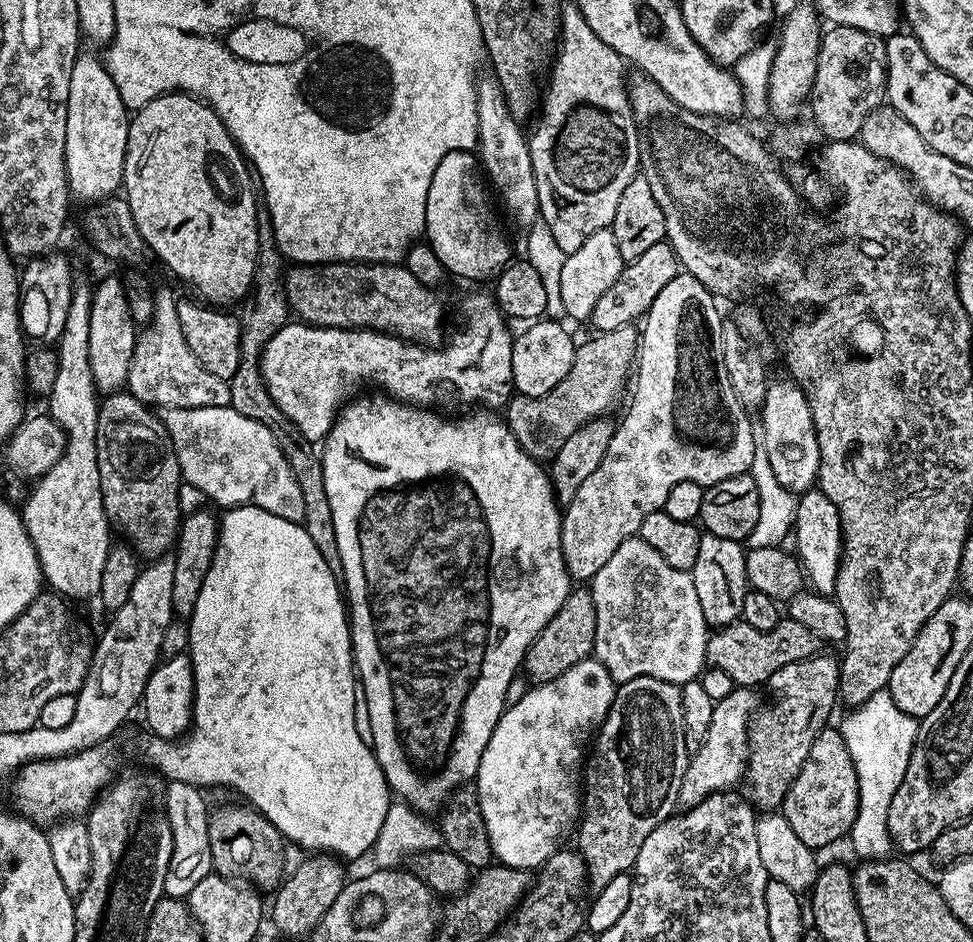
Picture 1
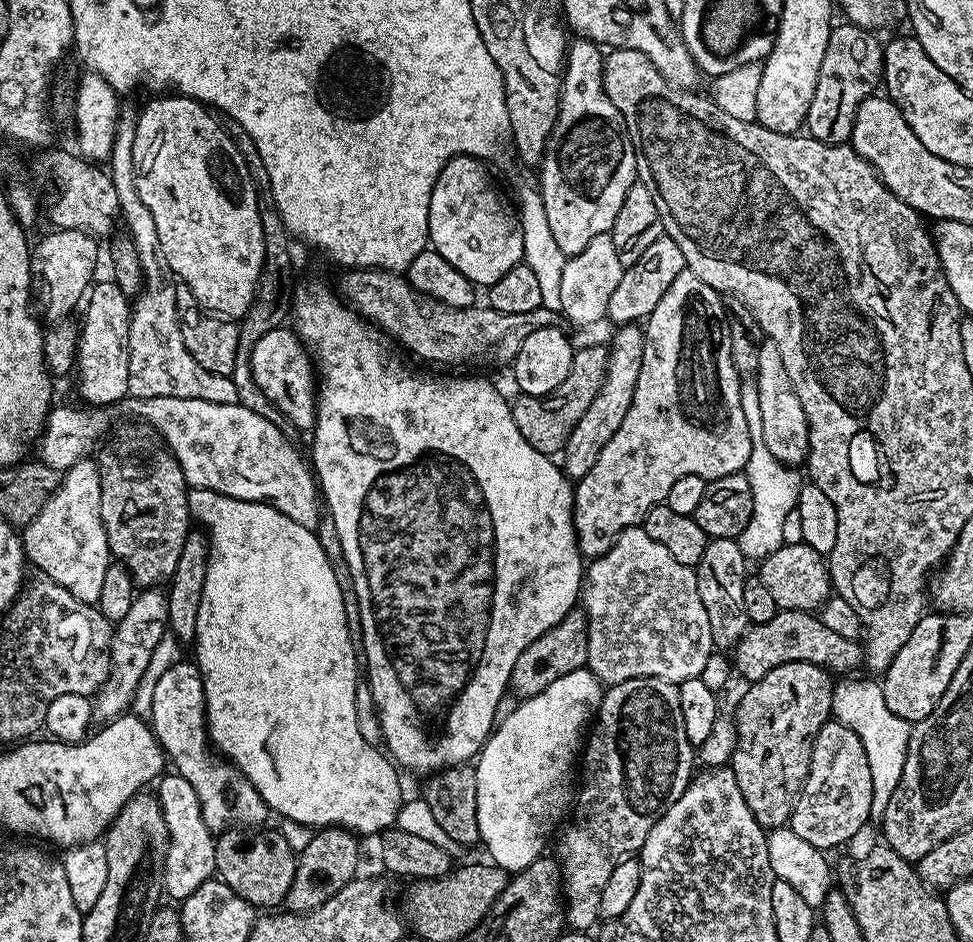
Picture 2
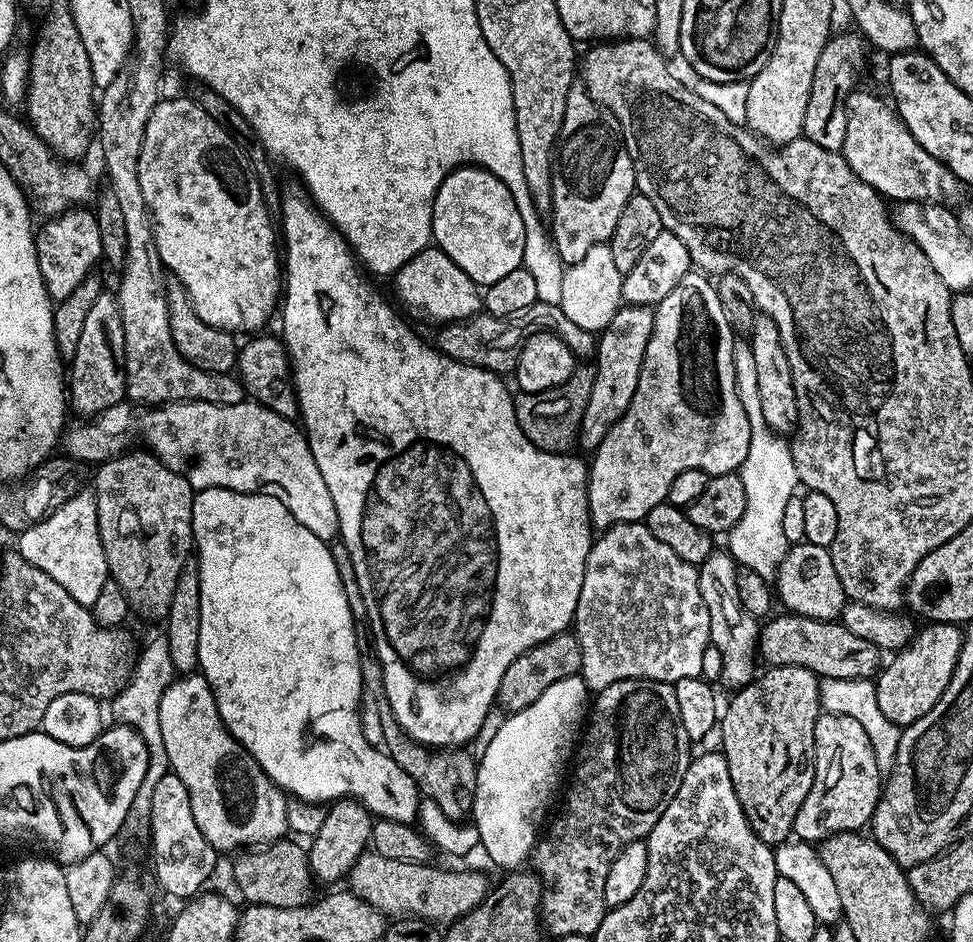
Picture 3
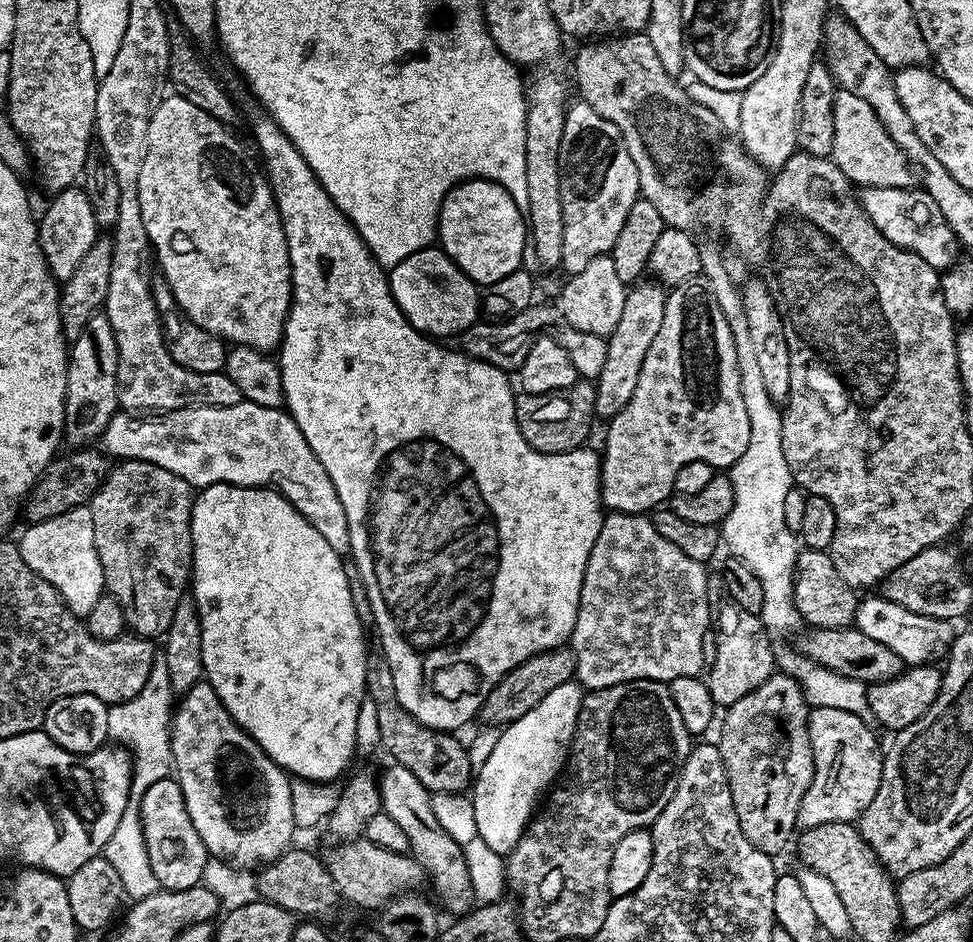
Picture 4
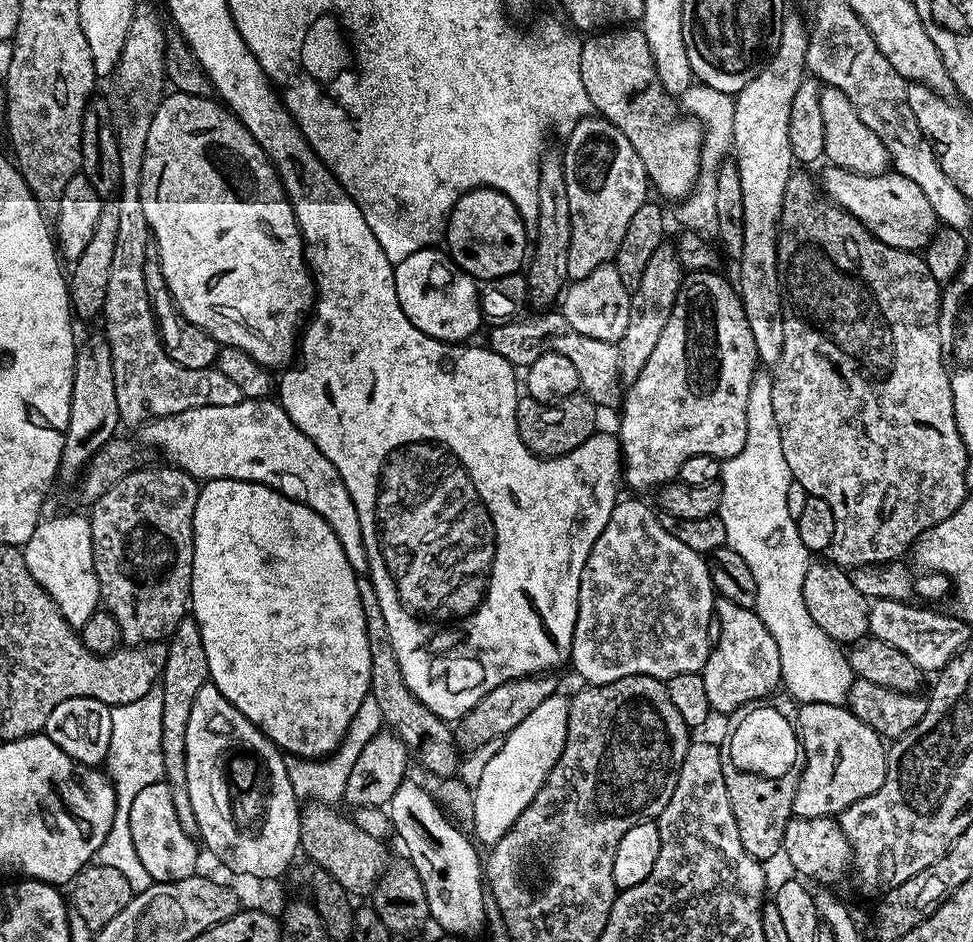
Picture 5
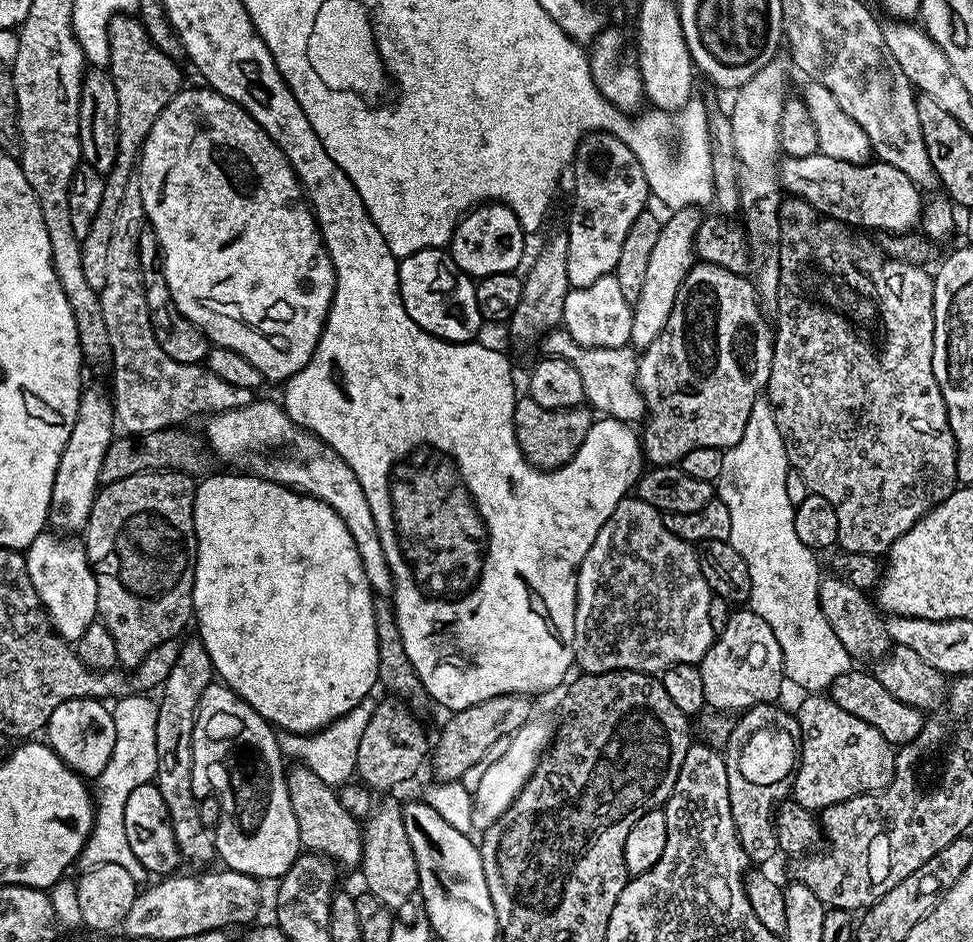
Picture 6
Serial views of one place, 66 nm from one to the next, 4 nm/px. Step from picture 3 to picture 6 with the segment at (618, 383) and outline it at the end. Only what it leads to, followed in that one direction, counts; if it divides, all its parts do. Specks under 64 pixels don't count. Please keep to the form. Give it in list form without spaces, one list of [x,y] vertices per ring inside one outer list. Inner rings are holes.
[[[688,207],[673,211],[660,225],[658,242],[650,253],[650,262],[646,269],[646,282],[642,285],[642,294],[634,302],[632,309],[632,325],[630,326],[630,344],[637,350],[652,345],[662,334],[666,322],[670,318],[670,310],[674,310],[674,302],[678,298],[678,290],[690,274],[692,265],[697,263],[696,235],[702,219],[699,207]]]

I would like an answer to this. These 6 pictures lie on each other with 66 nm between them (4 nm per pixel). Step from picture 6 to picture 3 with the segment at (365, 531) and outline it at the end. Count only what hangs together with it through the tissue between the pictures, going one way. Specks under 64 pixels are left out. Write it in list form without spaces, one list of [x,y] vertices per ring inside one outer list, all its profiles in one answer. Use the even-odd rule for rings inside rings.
[[[177,400],[174,404],[166,404],[163,406],[148,406],[143,409],[144,417],[141,418],[140,424],[136,421],[137,405],[132,402],[121,402],[110,406],[105,412],[100,412],[97,416],[85,419],[83,422],[76,424],[67,429],[62,436],[62,448],[71,459],[83,462],[88,466],[99,466],[105,460],[110,460],[114,456],[127,453],[128,448],[136,440],[136,431],[141,428],[144,431],[144,440],[149,444],[151,451],[160,459],[163,464],[168,464],[175,472],[180,472],[190,482],[193,490],[201,488],[233,488],[239,492],[268,492],[271,496],[278,496],[280,501],[286,506],[286,510],[290,510],[290,514],[294,514],[294,518],[302,526],[306,526],[306,530],[310,530],[310,534],[318,534],[318,538],[322,538],[325,542],[331,542],[337,539],[340,531],[340,523],[338,522],[338,510],[334,506],[334,498],[330,498],[330,489],[326,487],[326,478],[322,478],[322,470],[318,470],[318,462],[314,462],[314,454],[308,445],[308,437],[304,435],[299,427],[292,425],[293,421],[286,416],[280,416],[276,412],[271,412],[269,408],[255,402],[245,402],[243,404],[231,404],[230,406],[222,406],[221,404],[211,404],[210,402],[198,402],[197,400]]]

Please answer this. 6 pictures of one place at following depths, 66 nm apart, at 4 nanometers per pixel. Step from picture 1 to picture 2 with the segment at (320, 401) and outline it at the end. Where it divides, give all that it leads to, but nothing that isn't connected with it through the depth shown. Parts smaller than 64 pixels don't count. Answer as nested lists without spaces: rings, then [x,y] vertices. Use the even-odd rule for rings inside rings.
[[[281,326],[270,330],[262,334],[258,342],[254,342],[250,370],[254,374],[254,382],[258,382],[258,390],[270,398],[289,425],[292,423],[296,428],[315,429],[318,380],[314,375],[314,360],[291,327]]]

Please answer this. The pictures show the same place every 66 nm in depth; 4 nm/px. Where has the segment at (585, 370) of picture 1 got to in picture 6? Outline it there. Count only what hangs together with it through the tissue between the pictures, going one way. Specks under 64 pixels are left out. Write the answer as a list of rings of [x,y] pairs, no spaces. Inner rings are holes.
[[[530,398],[517,399],[514,406],[514,434],[525,460],[535,468],[551,470],[568,464],[578,454],[594,419],[591,407],[543,408]]]

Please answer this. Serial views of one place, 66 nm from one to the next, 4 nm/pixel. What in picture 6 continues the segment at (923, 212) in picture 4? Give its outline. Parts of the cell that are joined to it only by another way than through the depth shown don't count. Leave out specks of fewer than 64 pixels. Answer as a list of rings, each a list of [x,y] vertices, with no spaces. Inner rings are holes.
[[[823,154],[806,158],[784,156],[778,165],[778,179],[785,193],[788,191],[793,197],[805,200],[807,204],[817,208],[820,215],[839,220],[841,224],[849,225],[856,230],[873,228],[874,231],[880,232],[879,234],[903,234],[913,231],[921,223],[921,189],[902,170],[886,163],[851,164]]]

